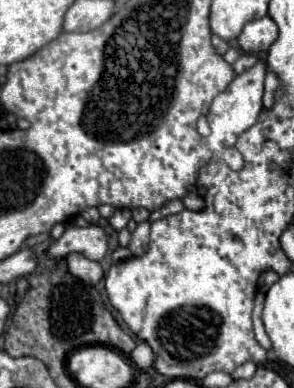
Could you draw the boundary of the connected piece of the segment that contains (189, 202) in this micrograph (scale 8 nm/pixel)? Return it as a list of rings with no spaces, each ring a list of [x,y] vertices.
[[[194,186],[188,190],[188,194],[182,198],[182,202],[184,202],[184,206],[188,210],[200,210],[200,208],[204,208],[202,198],[200,198],[200,194],[198,194],[198,190]]]

